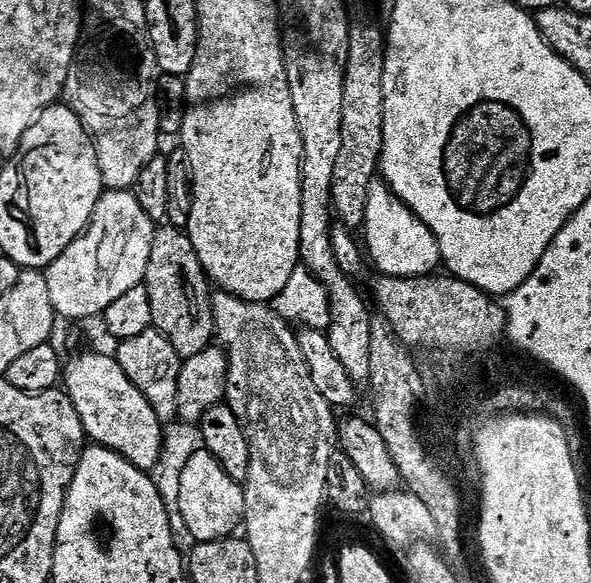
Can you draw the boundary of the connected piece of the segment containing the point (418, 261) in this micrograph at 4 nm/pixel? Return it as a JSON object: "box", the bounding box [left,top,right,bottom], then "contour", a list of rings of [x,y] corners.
{"box":[363,188,442,278],"contour":[[[382,188],[368,195],[363,206],[363,227],[365,226],[364,249],[369,249],[369,258],[378,275],[395,278],[424,278],[432,275],[442,265],[437,238],[427,232],[425,225],[417,219],[402,199]]]}

